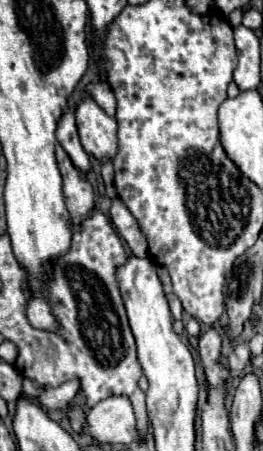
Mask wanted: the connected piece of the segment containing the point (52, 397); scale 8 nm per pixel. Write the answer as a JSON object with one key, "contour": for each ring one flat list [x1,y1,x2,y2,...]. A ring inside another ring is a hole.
{"contour":[[74,377,74,379,66,381,66,383,62,383,60,387,54,387,54,389,44,391,44,393,38,397,38,401,40,401,44,407,48,407,48,409,64,409,64,407,76,397,78,391,80,391,80,379]]}

